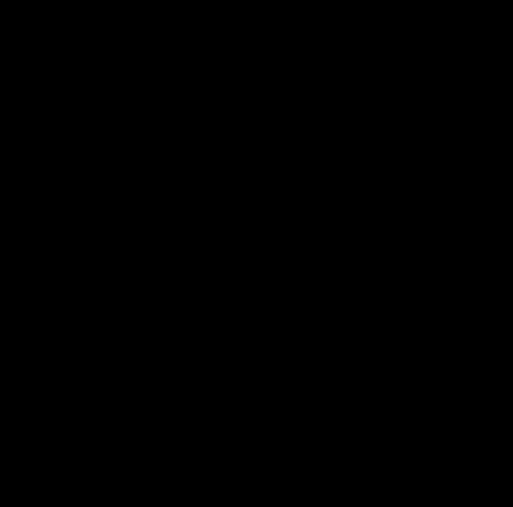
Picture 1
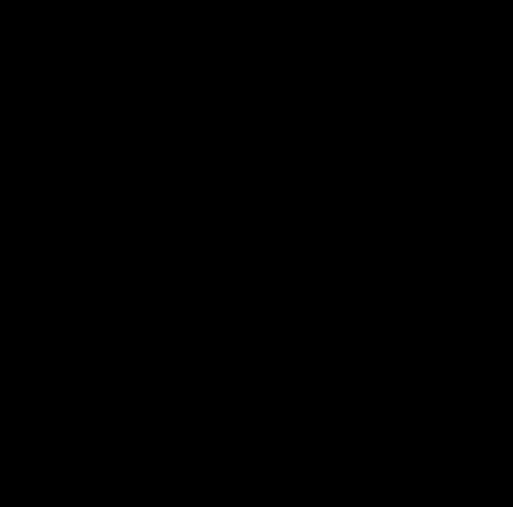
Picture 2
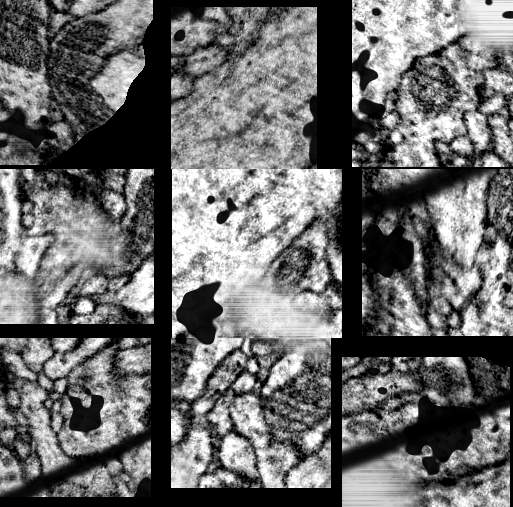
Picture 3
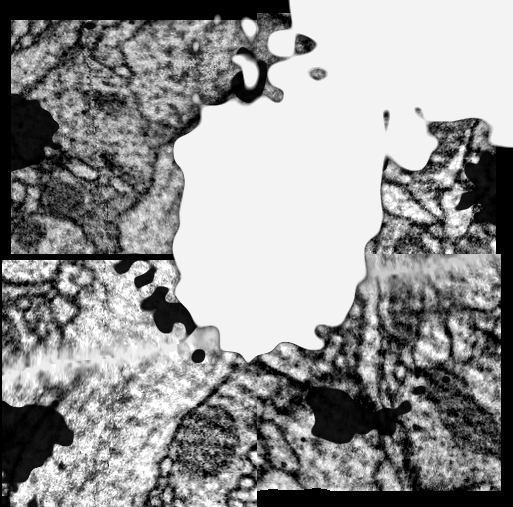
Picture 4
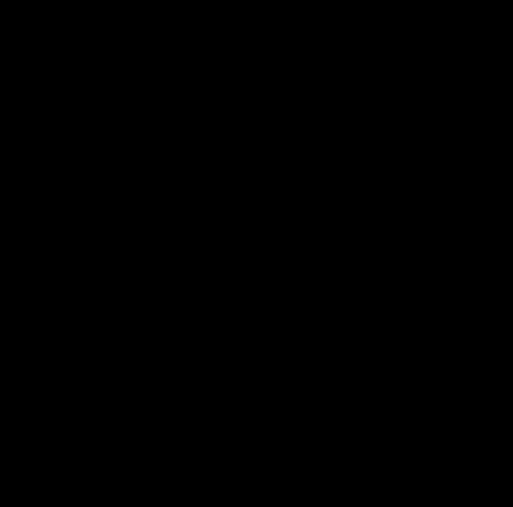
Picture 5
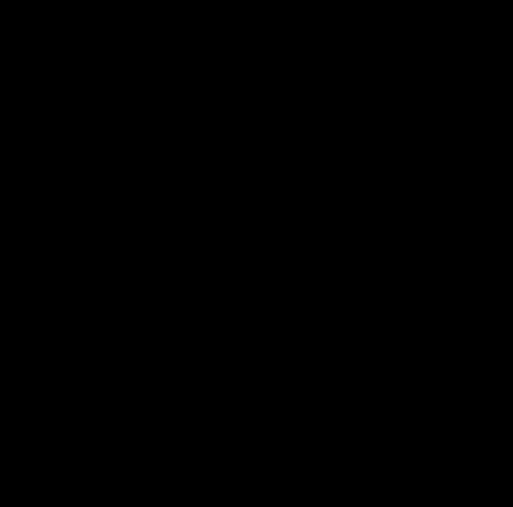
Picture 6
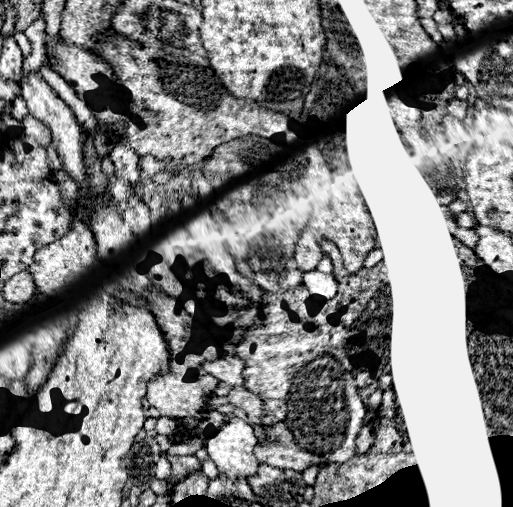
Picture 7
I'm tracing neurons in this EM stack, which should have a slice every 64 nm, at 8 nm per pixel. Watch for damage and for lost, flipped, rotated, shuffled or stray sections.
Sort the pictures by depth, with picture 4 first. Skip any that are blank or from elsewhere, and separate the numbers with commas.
4, 3, 7

